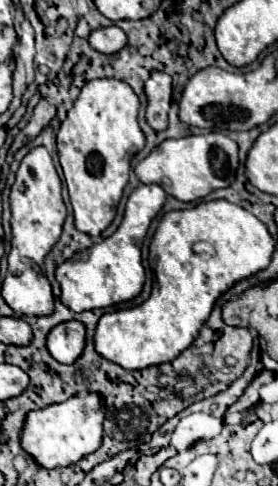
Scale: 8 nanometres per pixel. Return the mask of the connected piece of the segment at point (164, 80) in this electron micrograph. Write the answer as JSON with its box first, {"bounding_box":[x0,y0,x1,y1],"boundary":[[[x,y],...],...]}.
{"bounding_box":[144,71,172,131],"boundary":[[[154,71],[144,85],[148,97],[146,121],[154,131],[164,131],[168,127],[168,109],[172,101],[172,79],[162,71]]]}

